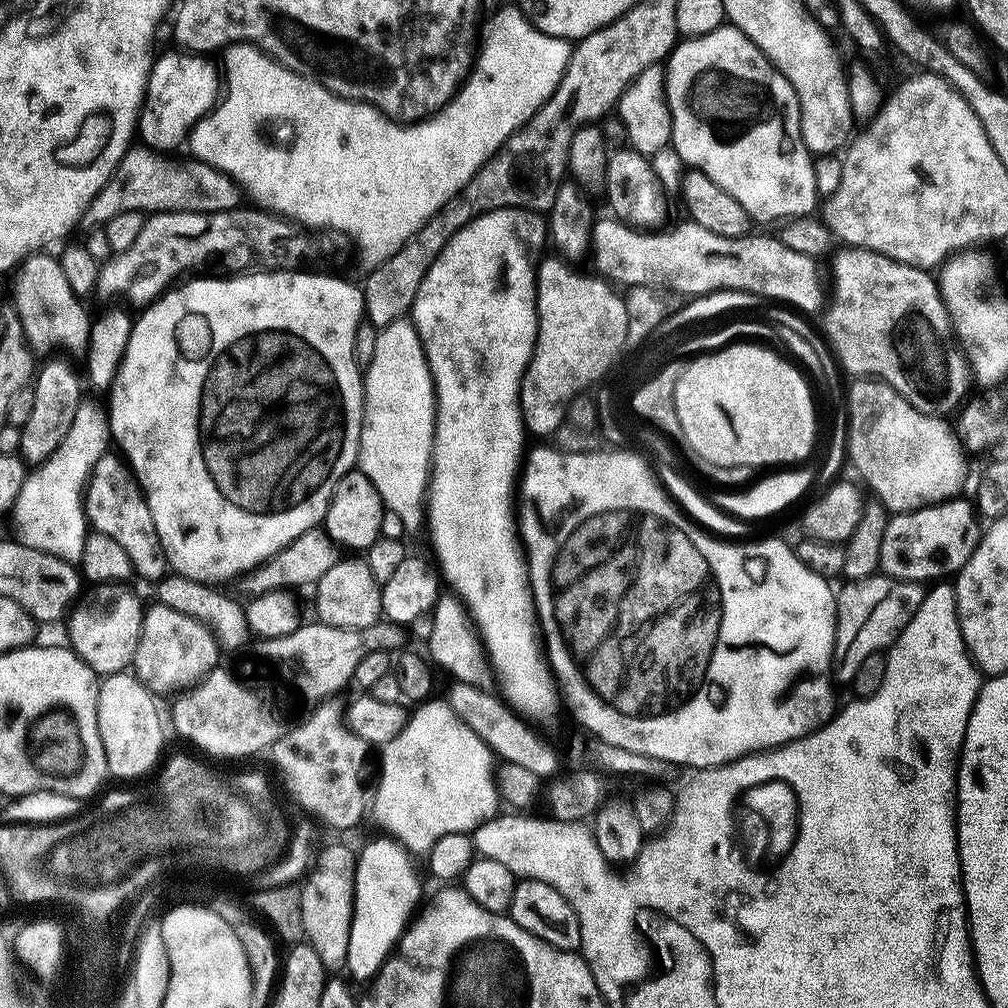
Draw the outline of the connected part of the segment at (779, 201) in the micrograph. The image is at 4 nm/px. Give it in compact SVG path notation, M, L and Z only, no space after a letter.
M721 26L705 36L681 39L666 60L664 92L668 95L672 119L672 149L689 169L706 174L710 182L738 201L753 221L789 222L811 217L815 208L817 211L814 156L802 142L800 107L794 86L790 86L750 37L731 26Z

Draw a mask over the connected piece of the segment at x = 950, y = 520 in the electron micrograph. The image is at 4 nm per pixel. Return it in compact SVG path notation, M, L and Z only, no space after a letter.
M953 498L928 508L893 515L886 526L886 534L882 534L880 568L883 575L896 580L936 582L964 568L980 545L982 535L981 517L969 501L968 504L964 498Z

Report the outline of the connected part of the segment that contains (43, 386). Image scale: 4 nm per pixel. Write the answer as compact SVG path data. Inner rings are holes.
M48 360L41 368L39 365L38 371L34 376L34 410L30 413L30 419L20 428L19 455L29 465L39 466L43 464L45 460L50 458L50 454L54 454L54 450L58 450L58 445L62 442L62 438L66 438L66 434L70 430L70 422L74 422L78 406L82 403L80 380L82 384L81 373L79 376L72 369L72 364L68 360Z

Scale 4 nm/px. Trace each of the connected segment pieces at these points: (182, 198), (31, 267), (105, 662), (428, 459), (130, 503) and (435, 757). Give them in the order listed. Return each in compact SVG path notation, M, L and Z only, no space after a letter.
M129 147L106 186L102 186L102 190L94 194L90 206L86 206L79 227L84 230L99 228L108 224L110 218L127 212L225 212L241 207L242 189L233 176L197 160L175 169L169 159L169 155L150 148Z
M33 254L21 260L11 273L12 296L16 312L24 326L31 347L37 353L47 348L87 349L93 317L84 309L85 301L70 290L70 282L55 255Z
M123 583L102 584L91 590L92 597L77 605L67 617L67 643L101 677L112 676L115 672L125 671L132 663L142 630L145 605L140 604L139 598Z
M411 319L395 320L382 330L375 343L374 356L364 377L364 426L371 428L405 428L416 432L424 428L424 436L368 436L360 437L359 471L374 482L374 490L382 498L387 511L398 514L405 533L412 534L425 527L426 497L432 475L432 443L436 433L436 388L432 385L432 375L428 369L428 359L420 341L420 335Z
M105 454L98 458L88 478L88 487L84 493L84 514L93 529L106 538L114 538L126 555L130 557L135 575L144 580L155 582L169 571L168 560L164 557L162 542L150 514L148 499L136 480L136 475L119 455Z
M429 698L419 705L416 720L408 718L404 728L388 744L383 745L384 765L380 768L380 785L374 796L374 816L383 831L397 840L409 853L426 854L442 838L442 834L475 832L479 824L484 824L497 815L502 808L502 797L498 787L498 776L492 772L492 749L449 710L447 703Z

